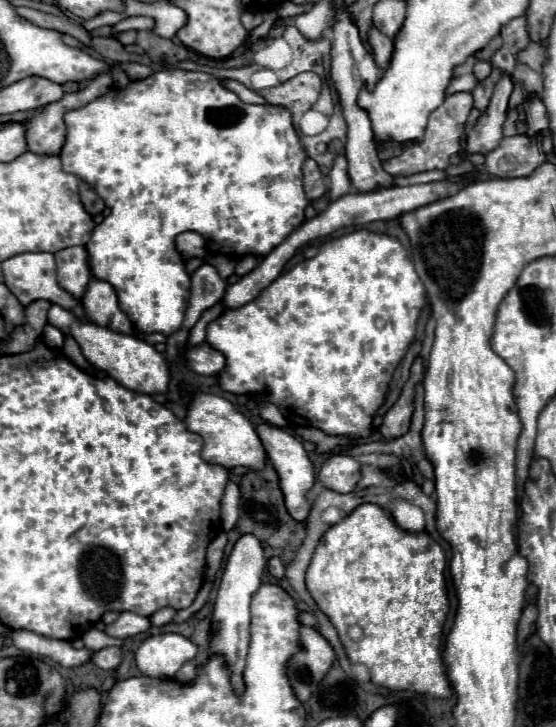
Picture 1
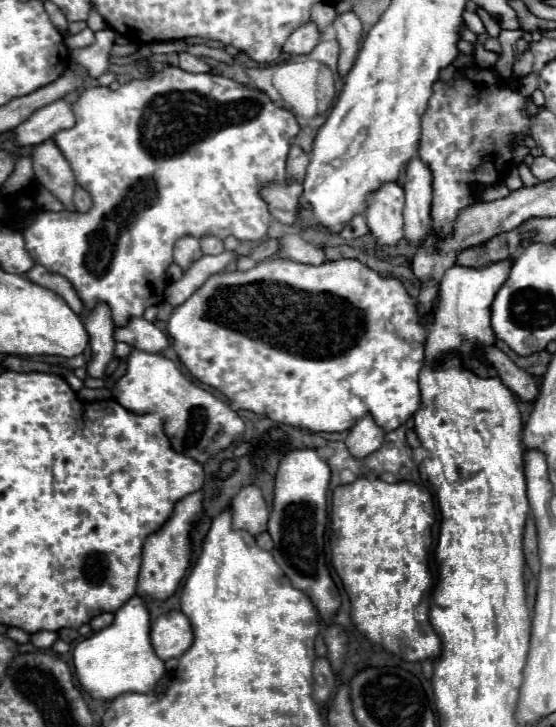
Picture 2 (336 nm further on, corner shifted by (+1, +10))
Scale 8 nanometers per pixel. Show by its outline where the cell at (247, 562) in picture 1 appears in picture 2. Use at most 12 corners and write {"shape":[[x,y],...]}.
{"shape":[[255,484],[231,502],[233,528],[267,530],[267,502]]}

